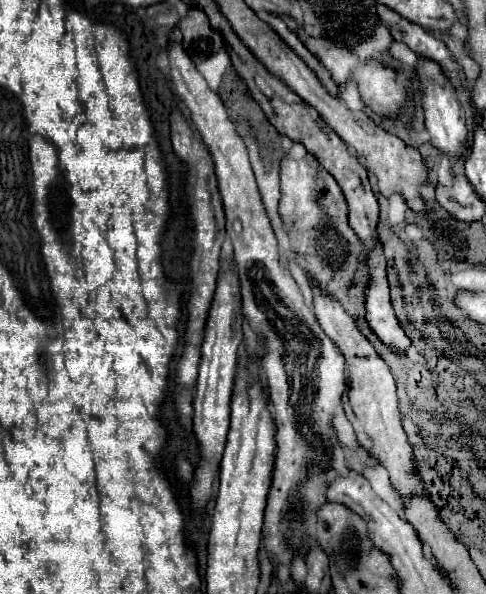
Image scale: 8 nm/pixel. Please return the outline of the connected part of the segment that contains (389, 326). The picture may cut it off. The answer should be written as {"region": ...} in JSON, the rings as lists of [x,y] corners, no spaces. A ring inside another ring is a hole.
{"region":[[[379,242],[373,248],[369,248],[369,266],[371,266],[373,282],[367,288],[367,322],[385,344],[397,348],[399,352],[405,352],[411,340],[401,330],[389,300],[389,286],[385,278],[385,258],[383,258],[383,248]]]}

